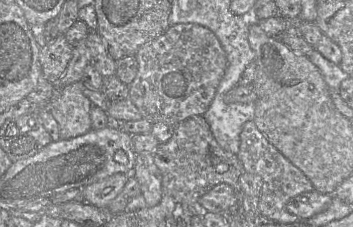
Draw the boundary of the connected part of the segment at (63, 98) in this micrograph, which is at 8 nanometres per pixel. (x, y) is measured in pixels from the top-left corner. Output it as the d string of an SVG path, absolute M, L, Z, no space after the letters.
M78 81L57 90L54 86L54 97L47 108L59 125L60 139L70 139L87 133L92 129L90 112L92 103L83 93L84 84Z

